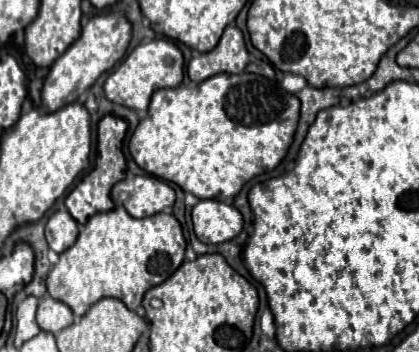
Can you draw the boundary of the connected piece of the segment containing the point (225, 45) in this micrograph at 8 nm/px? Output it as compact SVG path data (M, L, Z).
M231 24L225 28L219 44L211 52L195 54L187 66L187 74L193 82L203 82L215 74L239 74L249 62L249 52L243 40L243 32Z

